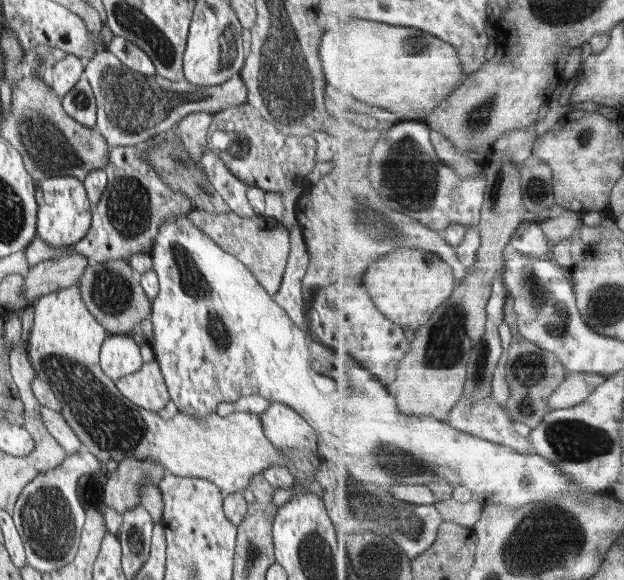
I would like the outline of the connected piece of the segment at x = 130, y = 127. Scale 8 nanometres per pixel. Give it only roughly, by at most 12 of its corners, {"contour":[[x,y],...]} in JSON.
{"contour":[[108,49],[85,74],[108,146],[141,145],[188,114],[247,103],[215,86],[126,67]]}

